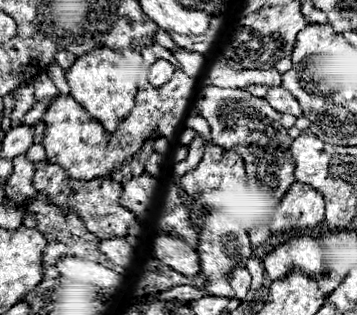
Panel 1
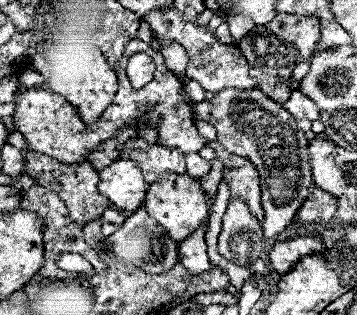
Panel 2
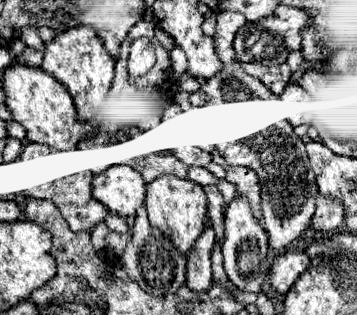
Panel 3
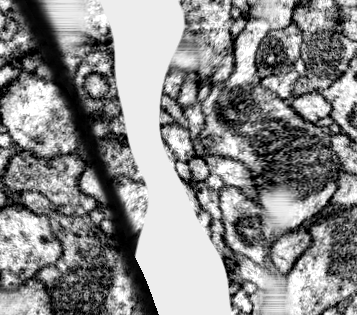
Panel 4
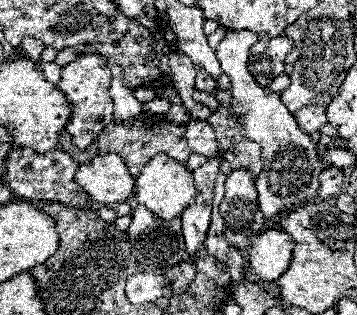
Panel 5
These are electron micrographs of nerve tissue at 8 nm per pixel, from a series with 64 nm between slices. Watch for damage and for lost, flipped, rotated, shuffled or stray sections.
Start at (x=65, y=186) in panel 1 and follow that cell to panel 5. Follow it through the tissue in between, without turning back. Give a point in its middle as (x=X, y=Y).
(x=51, y=177)

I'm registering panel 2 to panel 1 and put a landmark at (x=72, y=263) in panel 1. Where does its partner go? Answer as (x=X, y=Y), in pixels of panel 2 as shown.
(x=57, y=251)

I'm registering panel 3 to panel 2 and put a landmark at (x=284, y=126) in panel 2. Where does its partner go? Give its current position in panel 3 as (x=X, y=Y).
(x=281, y=135)

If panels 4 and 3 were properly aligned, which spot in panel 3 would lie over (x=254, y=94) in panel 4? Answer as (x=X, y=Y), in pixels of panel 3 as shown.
(x=248, y=82)

